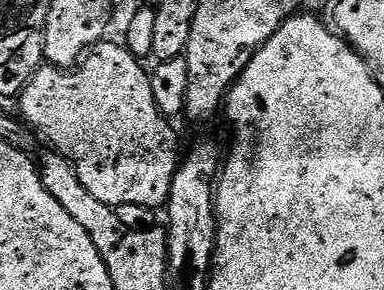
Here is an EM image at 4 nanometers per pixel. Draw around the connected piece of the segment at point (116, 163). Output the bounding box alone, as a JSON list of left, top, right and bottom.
[20,41,180,209]

